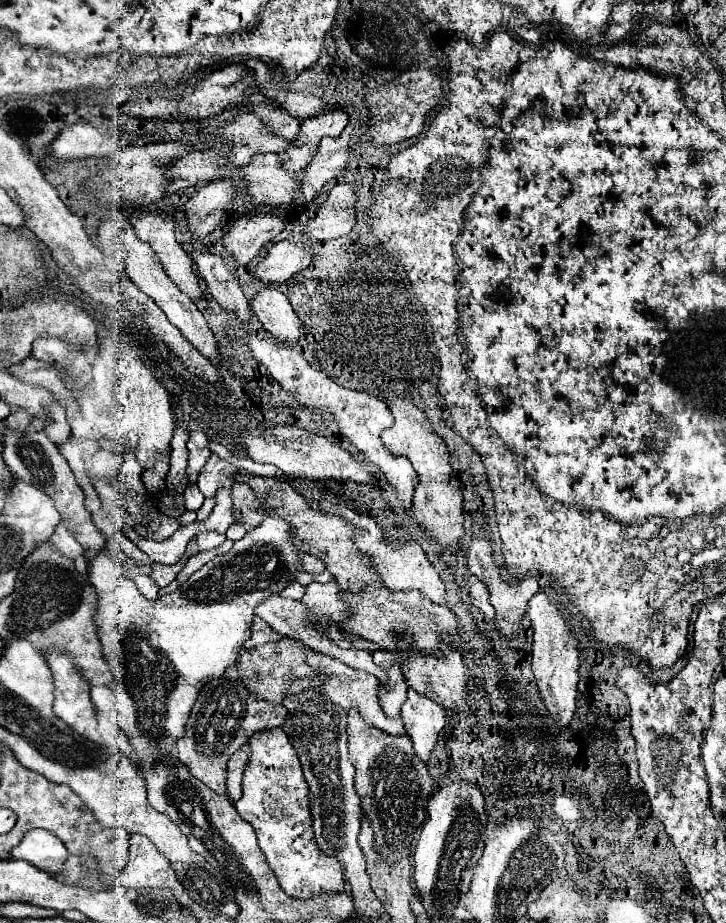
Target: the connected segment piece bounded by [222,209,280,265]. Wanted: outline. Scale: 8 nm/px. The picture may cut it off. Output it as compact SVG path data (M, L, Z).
M268 209L268 213L256 213L250 219L240 217L234 221L230 231L222 237L222 247L238 265L248 265L250 259L254 259L260 249L278 233L276 211Z

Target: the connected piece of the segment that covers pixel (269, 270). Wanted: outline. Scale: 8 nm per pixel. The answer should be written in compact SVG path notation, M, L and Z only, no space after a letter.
M280 241L274 243L268 255L256 265L254 275L264 285L284 283L298 271L306 269L310 263L312 263L312 255L304 247L290 241Z

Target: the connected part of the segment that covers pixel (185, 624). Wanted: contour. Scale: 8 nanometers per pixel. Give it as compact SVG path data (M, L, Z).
M268 515L262 525L248 531L244 539L236 541L228 553L214 557L174 593L162 595L154 603L148 601L136 589L132 579L126 579L120 573L118 565L114 563L114 559L108 557L106 551L98 553L94 559L88 561L90 583L98 593L96 633L102 643L104 659L108 661L110 671L114 675L112 689L118 691L118 697L122 695L122 705L114 705L114 717L118 725L126 731L136 751L138 767L154 765L154 761L174 751L176 741L182 737L182 733L186 733L186 721L200 689L208 681L218 679L228 667L232 667L238 659L244 641L250 639L256 605L260 605L270 595L280 593L280 589L284 589L288 581L294 581L294 573L302 571L302 565L298 563L296 555L294 537L290 531L292 529L284 519Z

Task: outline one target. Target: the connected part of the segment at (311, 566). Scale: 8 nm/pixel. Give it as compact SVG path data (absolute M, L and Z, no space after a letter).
M302 553L302 565L304 565L304 571L308 571L308 573L322 573L326 569L320 559L316 559L308 553Z

